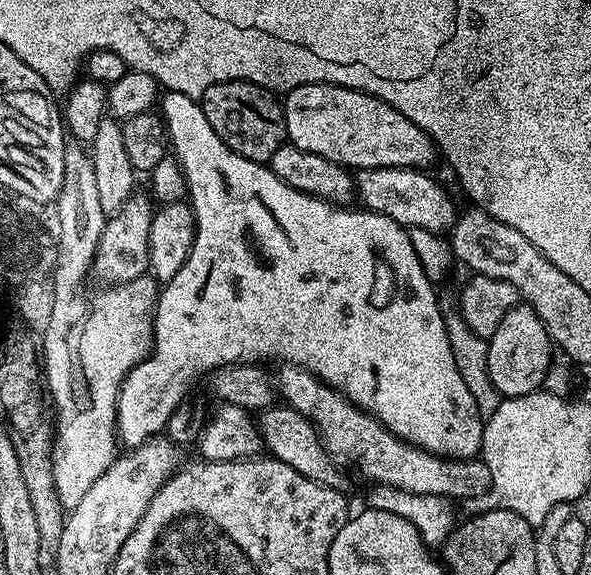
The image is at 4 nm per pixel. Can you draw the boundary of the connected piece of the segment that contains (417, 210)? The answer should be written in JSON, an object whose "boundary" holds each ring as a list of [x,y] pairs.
{"boundary":[[[361,169],[354,174],[355,192],[366,208],[393,219],[407,229],[424,228],[433,234],[443,235],[454,225],[457,208],[454,199],[427,175],[421,169]]]}

